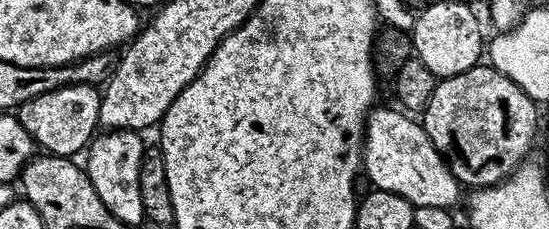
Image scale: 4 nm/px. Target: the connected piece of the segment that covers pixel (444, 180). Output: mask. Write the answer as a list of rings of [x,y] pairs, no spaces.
[[[373,108],[364,126],[362,169],[382,191],[394,191],[410,204],[451,210],[460,197],[462,186],[448,169],[440,152],[430,143],[423,124],[399,108]]]

